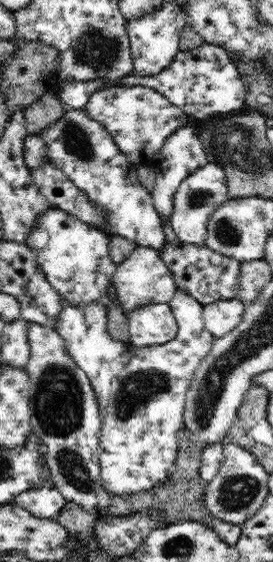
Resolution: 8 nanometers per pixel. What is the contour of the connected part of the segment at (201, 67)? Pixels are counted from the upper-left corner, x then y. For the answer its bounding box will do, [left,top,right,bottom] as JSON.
[123,43,248,122]

